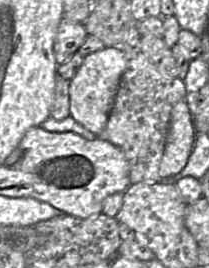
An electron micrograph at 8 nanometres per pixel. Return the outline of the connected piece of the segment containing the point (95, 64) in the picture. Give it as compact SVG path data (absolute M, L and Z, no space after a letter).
M106 47L103 50L99 50L87 55L84 58L84 61L77 74L70 80L70 117L72 117L76 122L78 122L81 126L83 126L97 137L103 132L107 125L119 83L126 67L126 55L118 48Z

